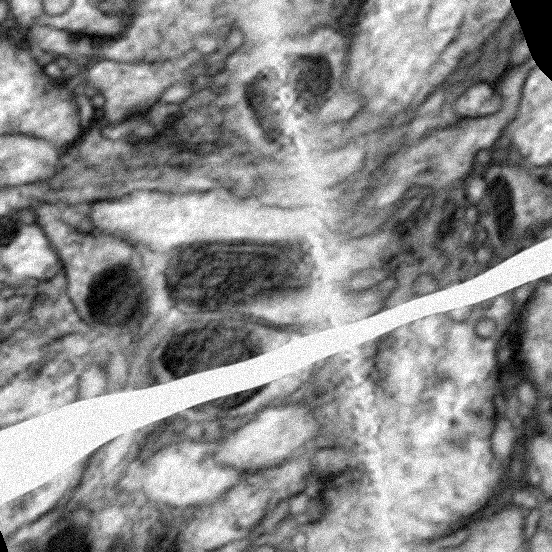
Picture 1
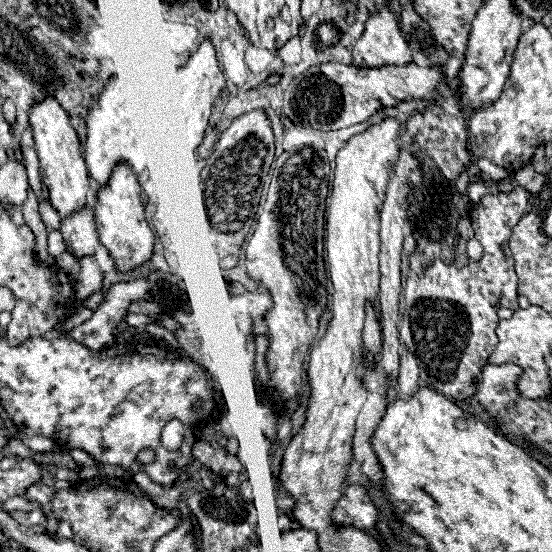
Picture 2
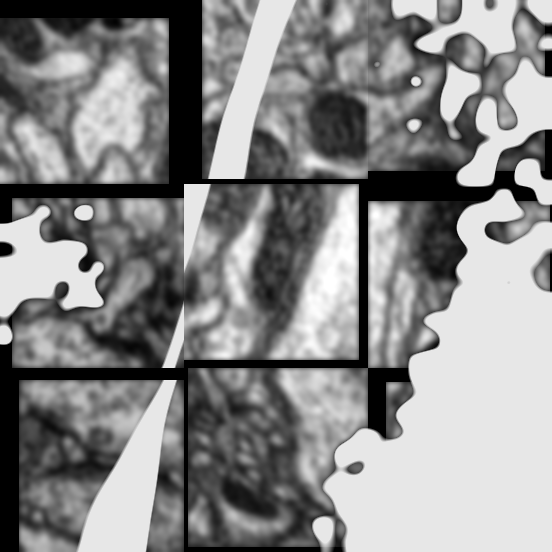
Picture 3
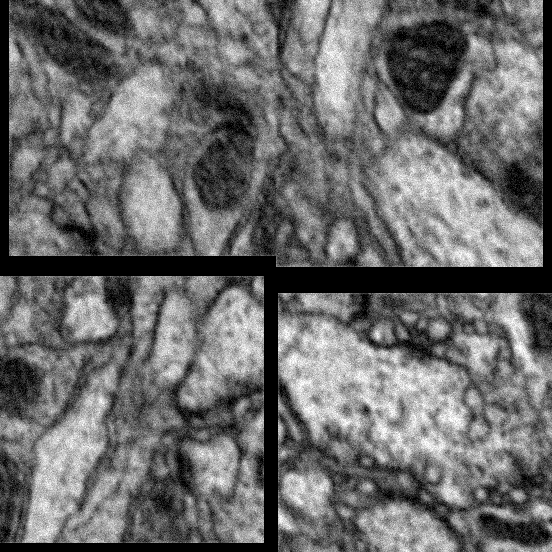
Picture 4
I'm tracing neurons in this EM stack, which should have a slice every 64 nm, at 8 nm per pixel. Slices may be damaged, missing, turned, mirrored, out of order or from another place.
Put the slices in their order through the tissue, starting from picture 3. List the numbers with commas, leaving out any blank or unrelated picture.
3, 2, 1, 4

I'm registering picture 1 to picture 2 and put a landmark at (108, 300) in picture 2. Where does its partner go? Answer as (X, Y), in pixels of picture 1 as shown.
(343, 438)

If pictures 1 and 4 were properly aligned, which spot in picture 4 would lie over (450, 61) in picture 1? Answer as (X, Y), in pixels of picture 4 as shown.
(392, 226)

